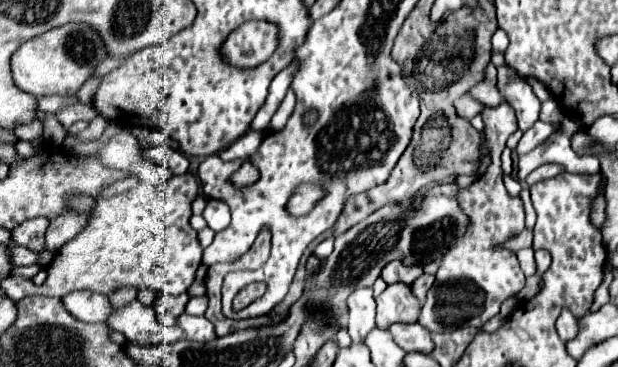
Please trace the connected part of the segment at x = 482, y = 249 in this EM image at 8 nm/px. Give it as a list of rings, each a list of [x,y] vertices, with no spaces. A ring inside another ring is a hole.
[[[502,101],[498,107],[486,107],[482,111],[482,119],[486,123],[484,147],[488,149],[492,163],[482,179],[458,193],[462,209],[470,215],[470,231],[466,231],[466,235],[444,255],[432,285],[432,301],[422,307],[418,323],[432,333],[454,331],[460,327],[480,327],[500,313],[500,305],[508,297],[514,297],[524,287],[524,273],[516,255],[502,247],[504,241],[524,229],[522,199],[508,195],[500,167],[500,153],[506,147],[506,139],[518,129],[514,109]]]

